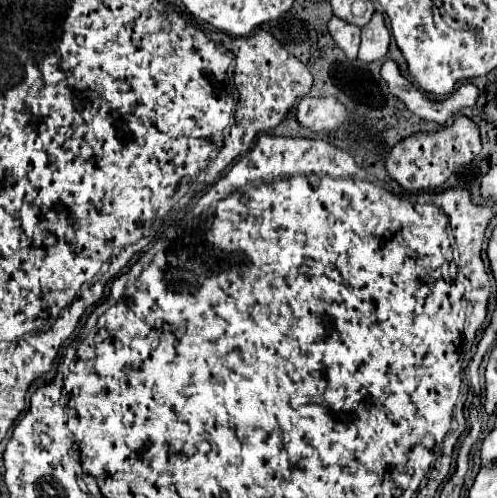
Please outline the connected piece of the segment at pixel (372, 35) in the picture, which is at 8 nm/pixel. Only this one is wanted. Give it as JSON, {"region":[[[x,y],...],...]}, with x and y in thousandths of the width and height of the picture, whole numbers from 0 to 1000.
{"region":[[[755,26],[746,42],[726,58],[726,98],[722,98],[722,118],[734,127],[763,122],[779,110],[783,98],[783,62],[775,54],[771,30]]]}

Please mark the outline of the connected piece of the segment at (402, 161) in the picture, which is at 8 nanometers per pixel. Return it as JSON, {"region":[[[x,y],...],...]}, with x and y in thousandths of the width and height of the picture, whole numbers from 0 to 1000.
{"region":[[[924,231],[924,239],[915,239],[915,247],[899,259],[887,259],[875,267],[835,267],[803,283],[787,299],[775,323],[775,339],[783,355],[811,376],[811,384],[823,384],[823,388],[871,384],[887,376],[920,343],[920,335],[944,331],[952,315],[964,311],[964,303],[968,303],[964,255],[948,239]]]}

